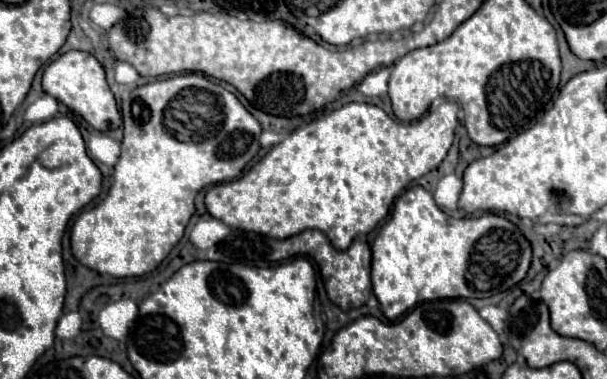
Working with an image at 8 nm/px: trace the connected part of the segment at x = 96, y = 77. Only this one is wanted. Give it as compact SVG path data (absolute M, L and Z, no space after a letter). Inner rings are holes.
M68 51L68 53L60 55L58 59L54 59L44 69L42 87L48 95L52 95L60 103L64 103L68 109L82 115L88 121L88 125L92 125L96 131L106 133L106 131L118 129L122 123L116 99L106 83L104 69L98 63L98 59L86 51Z

